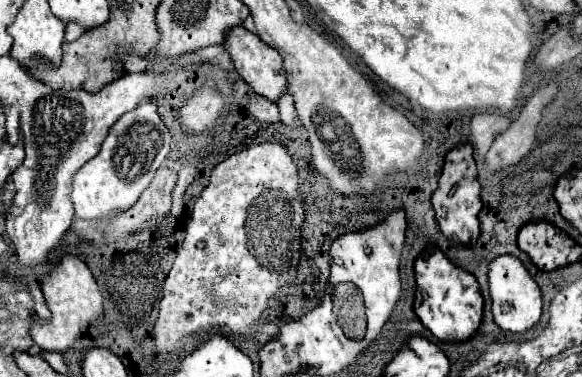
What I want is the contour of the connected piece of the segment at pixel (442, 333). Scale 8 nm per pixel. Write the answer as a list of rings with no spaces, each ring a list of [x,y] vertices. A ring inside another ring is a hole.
[[[433,249],[427,259],[423,255],[415,261],[415,313],[421,323],[445,343],[463,343],[477,335],[483,319],[483,297],[477,279],[455,267],[439,249]]]

